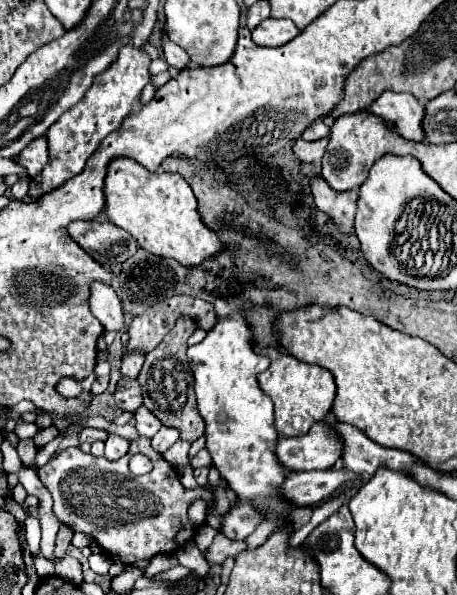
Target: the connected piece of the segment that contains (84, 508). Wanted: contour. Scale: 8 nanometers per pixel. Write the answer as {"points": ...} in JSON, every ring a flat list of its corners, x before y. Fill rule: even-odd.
{"points":[[146,437,132,441,130,453,126,453,118,461,108,461,106,457,94,457,91,453,84,453,80,447,68,447,60,451,54,459,50,459,44,467,40,467,38,477,54,499,54,515,58,517,58,521,70,525,74,531,82,531,94,537,96,543,110,555,112,561,120,561,124,565,132,565,140,559,150,559,158,553,176,551,182,545,186,545,196,535,196,529,198,529,196,525,188,521,188,515,186,515,190,503,196,499,206,499,210,505,212,501,212,493,206,487,196,487,194,491,184,489,176,469,160,453,152,449,150,439],[134,453,144,453,152,461,154,469,148,475,134,477,128,471,128,461]]}

